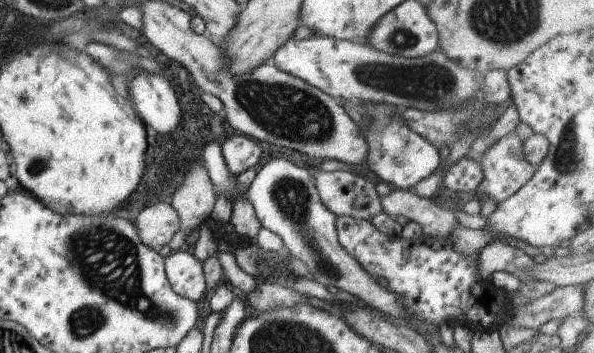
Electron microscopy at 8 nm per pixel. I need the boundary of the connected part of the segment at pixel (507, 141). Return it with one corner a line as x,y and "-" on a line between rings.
515,132
502,136
485,149
478,163
482,181
476,191
496,204
516,193
535,171
524,159
522,141

